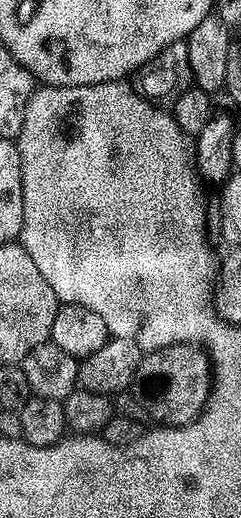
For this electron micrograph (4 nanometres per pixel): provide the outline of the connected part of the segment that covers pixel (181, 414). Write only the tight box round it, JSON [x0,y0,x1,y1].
[130,343,211,427]

